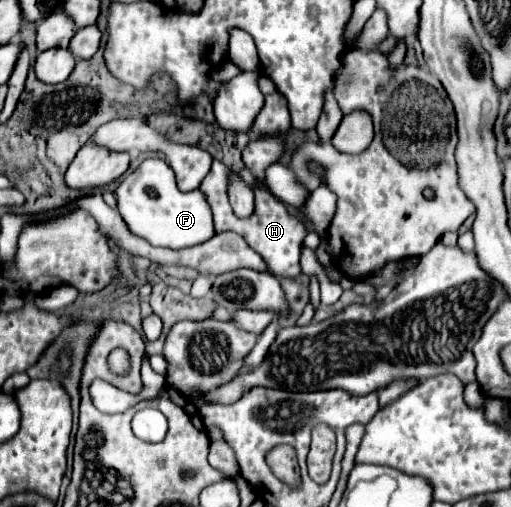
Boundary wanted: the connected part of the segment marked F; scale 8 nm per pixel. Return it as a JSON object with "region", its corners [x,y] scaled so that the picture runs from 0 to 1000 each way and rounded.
{"region":[[[290,312],[258,343],[250,343],[227,371],[227,391],[231,418],[239,422],[250,450],[301,485],[344,493],[395,481],[423,462],[411,402],[395,375],[352,379],[337,331],[313,312]]]}

